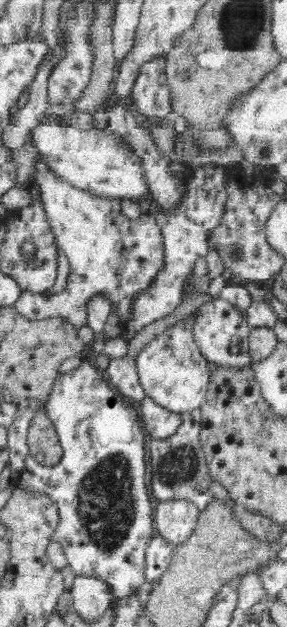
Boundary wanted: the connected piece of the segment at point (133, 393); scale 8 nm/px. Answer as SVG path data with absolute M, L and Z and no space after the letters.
M129 356L112 358L104 374L112 387L132 404L137 406L146 396L140 385L136 359Z

